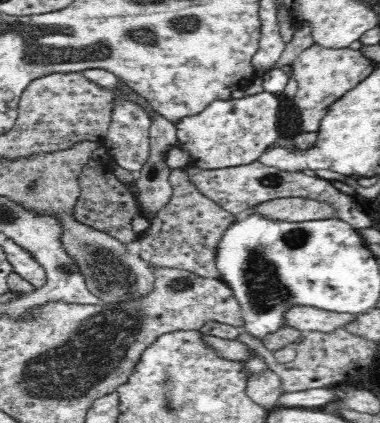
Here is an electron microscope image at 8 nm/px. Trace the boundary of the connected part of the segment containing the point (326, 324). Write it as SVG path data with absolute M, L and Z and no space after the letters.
M291 306L284 315L287 326L304 333L308 331L333 332L337 328L344 328L357 318L354 314L329 312L312 306Z

